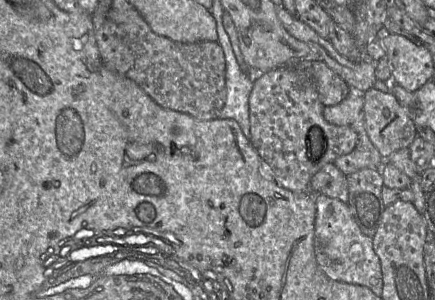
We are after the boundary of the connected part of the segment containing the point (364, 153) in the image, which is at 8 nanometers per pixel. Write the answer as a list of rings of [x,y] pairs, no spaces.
[[[364,111],[358,115],[350,127],[357,134],[357,144],[351,153],[337,157],[332,164],[339,168],[344,175],[352,174],[364,168],[381,170],[385,159],[366,133]]]

